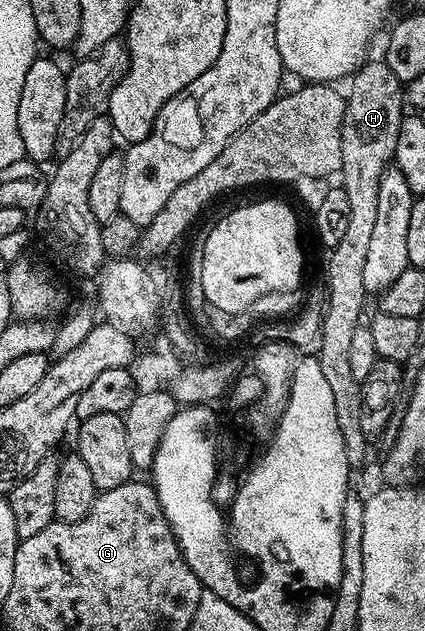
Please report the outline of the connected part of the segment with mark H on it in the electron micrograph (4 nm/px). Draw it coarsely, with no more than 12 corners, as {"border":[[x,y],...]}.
{"border":[[384,59],[353,73],[341,127],[347,230],[325,264],[316,358],[350,467],[371,448],[348,351],[379,178],[403,119]]}

